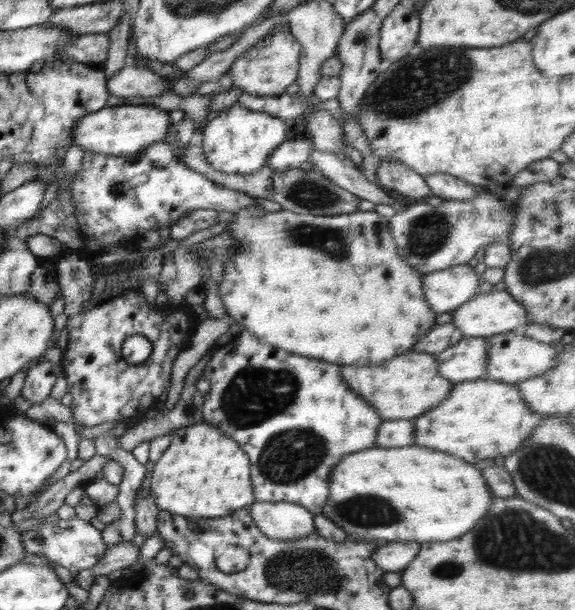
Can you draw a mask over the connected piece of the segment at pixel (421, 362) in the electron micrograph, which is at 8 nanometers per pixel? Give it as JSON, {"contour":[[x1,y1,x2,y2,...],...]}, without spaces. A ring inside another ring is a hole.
{"contour":[[409,351,407,354,391,358,383,364,373,366,339,365,341,377,347,387,361,395,365,401,375,407,385,421,395,419,415,419,427,410,435,408,439,402,451,394,453,381,439,375,437,359,434,354,421,351]]}

